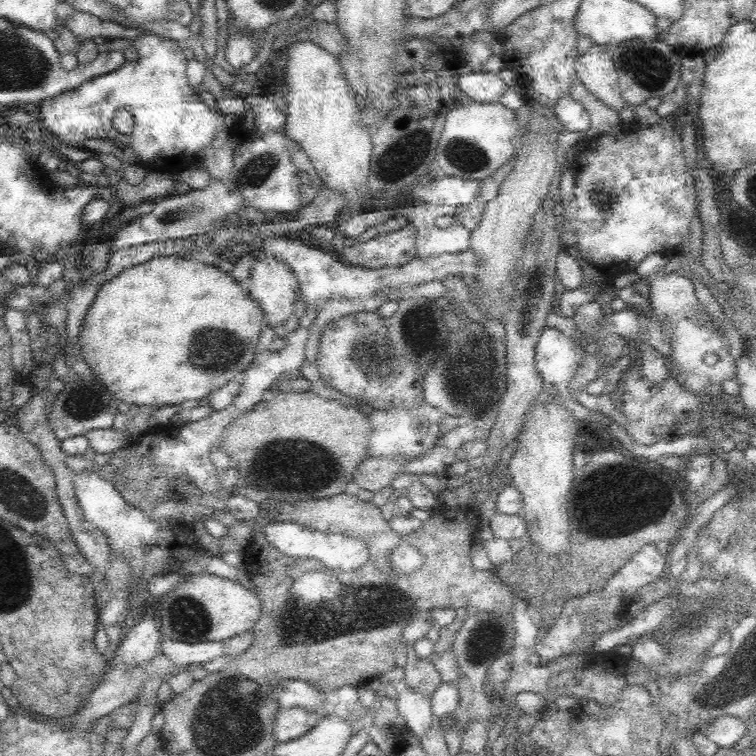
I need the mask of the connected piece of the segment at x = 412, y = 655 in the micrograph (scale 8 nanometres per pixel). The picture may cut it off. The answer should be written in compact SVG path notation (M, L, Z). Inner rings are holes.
M407 645L407 661L402 665L405 678L401 683L430 696L442 684L442 677L429 658L420 658L413 645Z

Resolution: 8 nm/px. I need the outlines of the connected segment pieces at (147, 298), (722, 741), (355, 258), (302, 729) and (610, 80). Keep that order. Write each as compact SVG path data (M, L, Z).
M174 255L152 257L146 262L124 269L118 276L114 276L114 278L101 285L96 298L90 304L90 308L84 316L79 335L80 357L88 364L93 376L98 378L98 381L102 382L106 389L110 390L110 393L119 403L159 409L161 407L181 405L189 400L200 401L204 397L210 396L214 390L218 390L229 381L234 380L238 373L245 373L258 353L257 345L263 328L264 314L257 302L249 293L242 290L238 283L230 273L220 270L215 265L206 265L190 257L182 258Z
M724 715L704 725L701 731L719 748L732 748L746 734L749 723Z
M409 223L398 231L376 234L366 242L344 247L340 261L365 269L399 267L417 257L416 237L417 228Z
M300 707L281 710L274 725L277 743L285 743L305 735L322 719L322 715Z
M592 44L584 54L576 56L575 71L580 82L592 94L623 115L627 105L618 87L618 71L604 46Z

